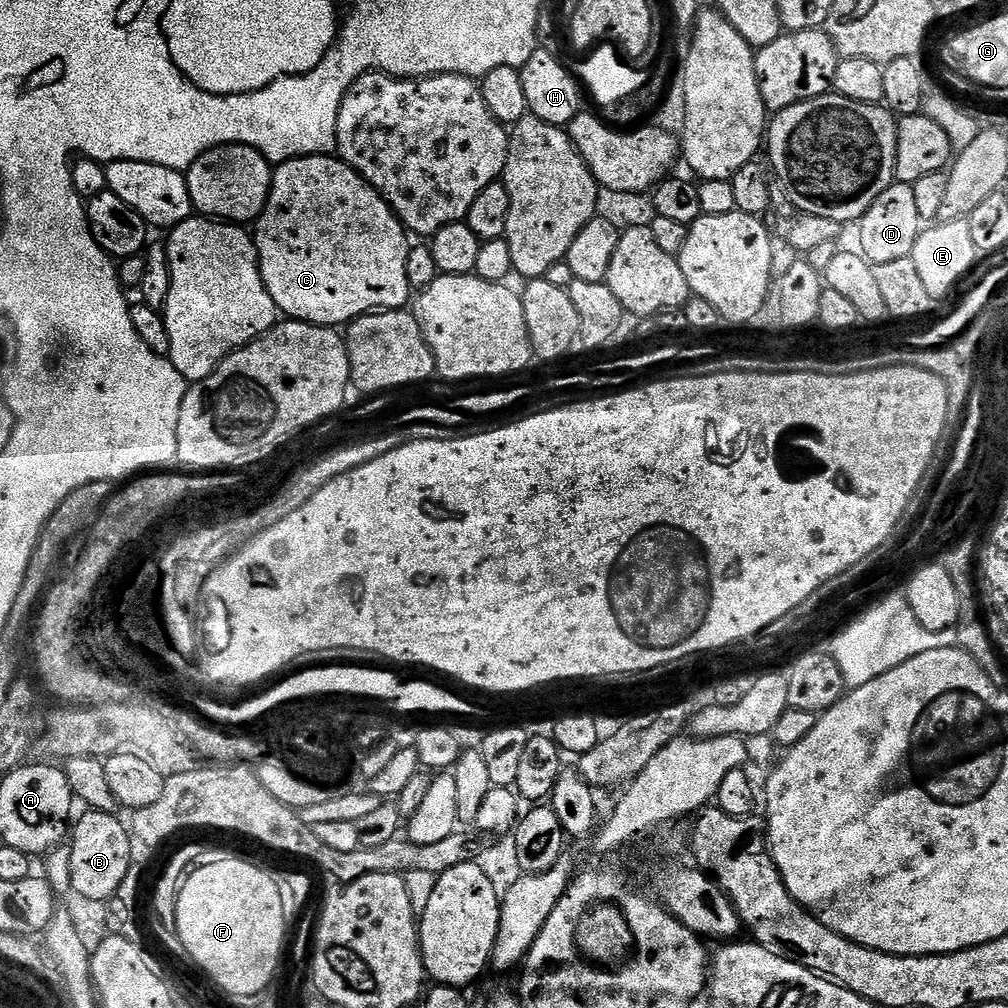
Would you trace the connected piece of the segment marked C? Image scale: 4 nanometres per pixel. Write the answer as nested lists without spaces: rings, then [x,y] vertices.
[[[335,155],[299,156],[293,160],[287,160],[284,164],[275,165],[272,173],[272,189],[268,195],[268,201],[264,211],[260,213],[255,221],[254,227],[256,227],[256,232],[254,228],[256,256],[260,260],[260,273],[264,279],[264,285],[266,290],[270,290],[270,296],[274,298],[277,309],[285,317],[302,320],[305,324],[347,326],[360,316],[367,316],[369,312],[403,309],[407,305],[404,303],[408,299],[408,303],[413,299],[414,289],[411,280],[408,279],[409,233],[401,224],[400,219],[396,217],[396,213],[388,205],[387,200],[371,184],[367,184],[349,164],[344,163]]]

